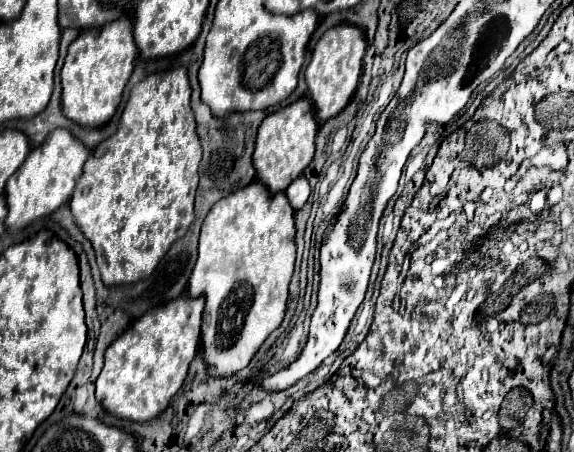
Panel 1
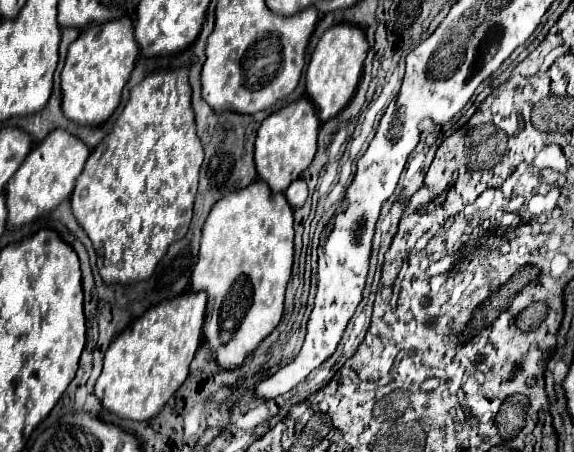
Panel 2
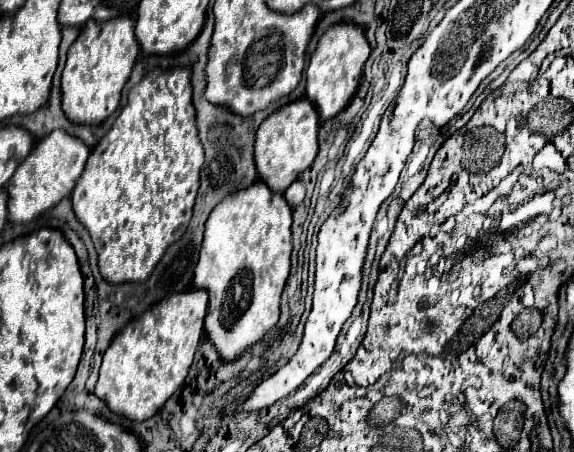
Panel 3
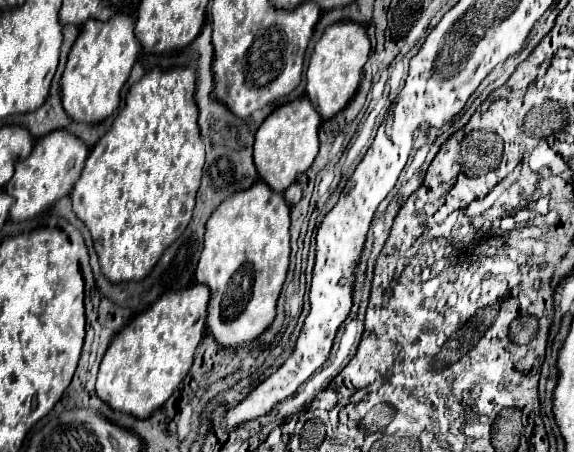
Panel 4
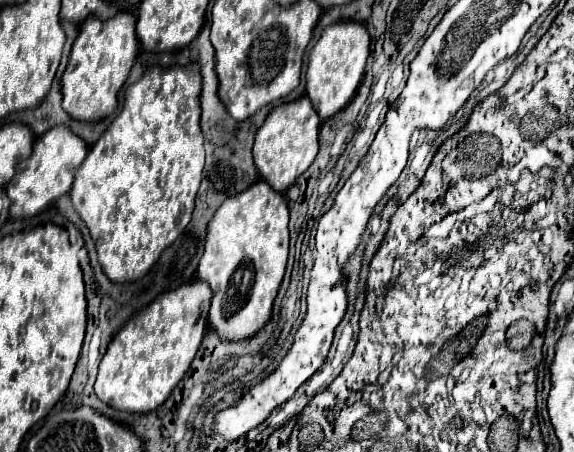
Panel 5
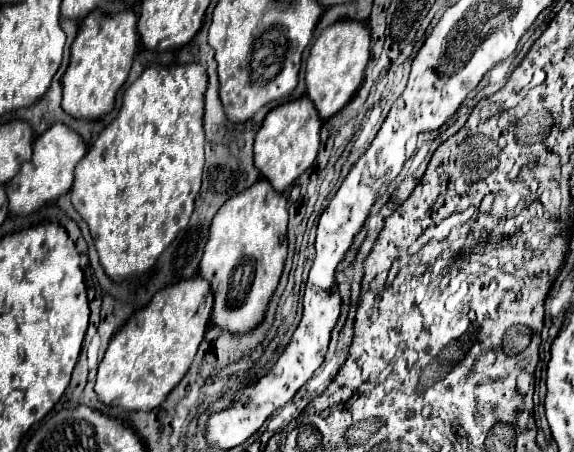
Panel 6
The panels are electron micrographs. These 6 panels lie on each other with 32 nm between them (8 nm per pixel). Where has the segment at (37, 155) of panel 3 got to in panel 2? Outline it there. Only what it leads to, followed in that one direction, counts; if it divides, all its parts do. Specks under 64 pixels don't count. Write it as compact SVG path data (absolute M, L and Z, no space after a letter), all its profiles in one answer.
M66 130L50 132L40 144L32 148L28 160L20 164L16 176L6 184L6 204L8 204L8 224L22 226L32 222L44 212L54 210L62 200L70 198L74 190L76 178L82 174L82 168L90 156L86 144L82 144L76 136Z

